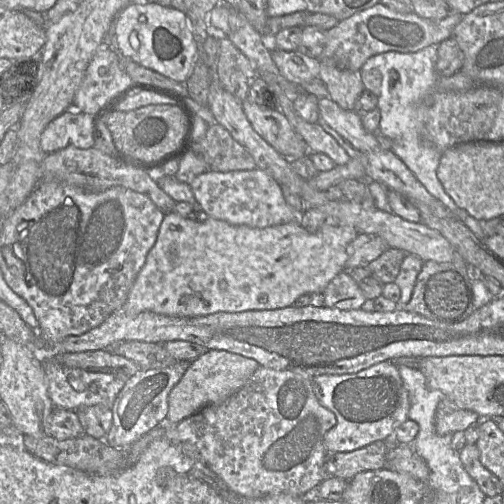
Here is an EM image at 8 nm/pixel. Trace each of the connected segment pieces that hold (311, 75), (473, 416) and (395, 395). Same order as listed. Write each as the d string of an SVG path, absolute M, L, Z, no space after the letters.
M274 48L271 49L271 55L280 73L295 86L320 78L320 61L317 58L298 50L283 51Z
M444 398L436 409L435 429L441 436L453 435L458 431L466 431L480 420L476 412L461 409L450 399Z
M384 361L353 374L322 374L313 378L313 390L319 402L336 416L336 425L324 436L329 453L351 452L376 441L392 440L395 430L408 418L410 399L394 361Z

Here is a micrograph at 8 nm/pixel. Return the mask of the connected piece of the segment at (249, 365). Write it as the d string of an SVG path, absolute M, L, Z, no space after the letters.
M209 350L191 362L181 381L172 389L167 424L176 425L206 406L226 401L248 382L260 366L256 360L239 354Z

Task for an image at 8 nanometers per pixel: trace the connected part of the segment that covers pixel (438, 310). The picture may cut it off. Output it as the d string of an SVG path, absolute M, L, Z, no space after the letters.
M426 261L417 277L412 297L403 308L433 320L448 322L462 320L476 310L473 303L473 277L474 273L468 266Z

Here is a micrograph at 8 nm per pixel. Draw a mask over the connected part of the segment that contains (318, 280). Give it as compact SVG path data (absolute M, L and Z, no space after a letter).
M175 212L165 214L155 244L122 309L129 316L149 311L167 316L197 317L217 312L286 308L294 305L302 295L324 292L332 279L345 270L348 247L358 235L350 226L328 225L311 233L298 222L253 228L205 216L191 220Z

